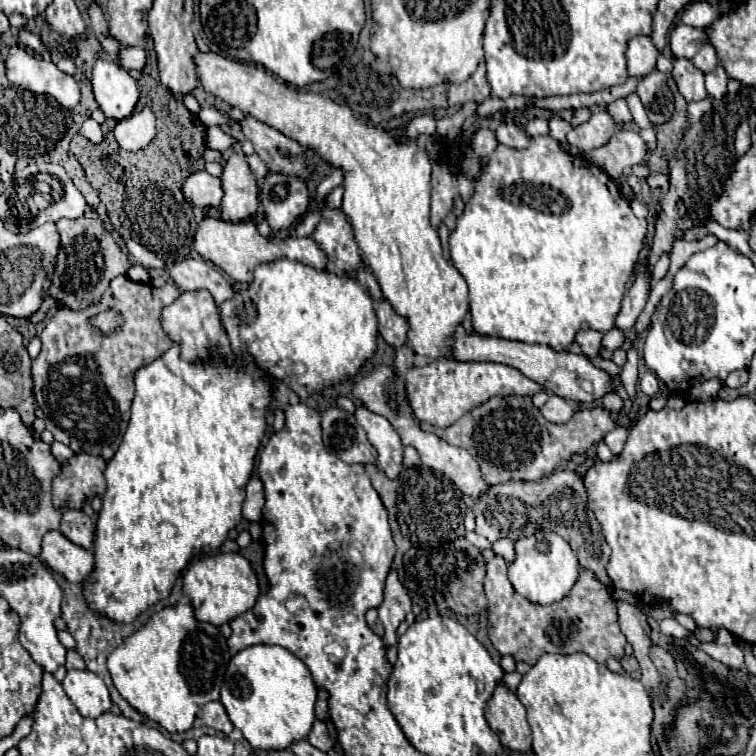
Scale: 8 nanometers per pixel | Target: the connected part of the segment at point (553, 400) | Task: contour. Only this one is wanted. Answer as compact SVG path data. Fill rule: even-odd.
M552 395L552 397L546 401L546 405L540 409L540 413L544 415L546 421L550 421L550 423L554 423L554 425L564 425L564 423L568 423L568 421L572 419L572 415L574 415L574 411L572 411L572 407L566 403L566 399L556 397L556 395Z

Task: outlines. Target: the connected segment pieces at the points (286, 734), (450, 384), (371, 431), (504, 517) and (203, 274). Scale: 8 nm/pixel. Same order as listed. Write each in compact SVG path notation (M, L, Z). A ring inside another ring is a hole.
M252 645L238 651L226 667L224 683L220 689L220 701L226 707L226 713L236 729L242 731L246 741L256 749L286 749L296 741L308 737L314 723L314 703L316 703L316 685L308 667L288 649L276 645Z
M452 357L436 359L426 367L412 367L406 373L406 391L408 401L418 421L430 423L434 427L450 427L464 413L470 413L474 407L482 405L490 397L506 395L534 395L542 391L542 385L524 377L518 369L502 363L474 363L474 361L456 361Z
M358 407L354 415L368 433L368 441L378 451L376 465L386 473L386 477L396 479L402 471L402 459L404 459L404 445L400 441L400 435L382 415L376 415L364 407Z
M556 471L542 481L508 481L502 485L492 485L488 493L476 501L474 515L476 533L486 537L488 541L496 541L500 537L518 541L520 537L528 537L532 533L538 533L540 529L558 533L572 547L580 567L592 569L596 573L596 579L612 593L612 583L606 573L610 547L604 541L600 523L588 507L582 477L578 477L574 471Z
M184 259L172 265L170 277L182 291L210 291L216 305L222 305L226 299L232 299L236 295L234 287L224 279L224 275L204 259Z

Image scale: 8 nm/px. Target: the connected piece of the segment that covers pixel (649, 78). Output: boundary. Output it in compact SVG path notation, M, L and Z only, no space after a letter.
M660 71L648 73L636 87L636 93L654 125L668 123L674 113L674 95L668 87L666 75Z

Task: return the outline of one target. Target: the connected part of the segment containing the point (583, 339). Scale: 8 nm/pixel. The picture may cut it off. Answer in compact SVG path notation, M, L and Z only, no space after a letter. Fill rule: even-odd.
M580 331L576 335L576 343L582 347L582 353L590 359L598 357L598 351L600 351L600 341L602 341L602 333L600 331Z

